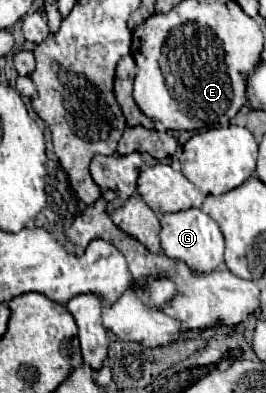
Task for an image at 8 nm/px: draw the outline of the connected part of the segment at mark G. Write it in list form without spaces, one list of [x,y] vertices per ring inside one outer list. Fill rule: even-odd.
[[[187,209],[179,213],[161,215],[161,249],[167,257],[187,263],[187,267],[197,275],[207,275],[223,267],[225,241],[219,225],[205,215],[201,209]]]

